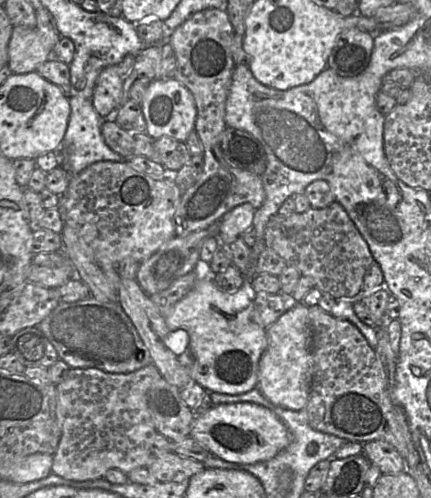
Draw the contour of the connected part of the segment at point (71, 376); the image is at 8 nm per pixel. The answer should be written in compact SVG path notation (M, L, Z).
M151 363L141 369L130 373L109 373L98 368L71 368L66 379L56 385L57 407L56 416L62 430L61 439L56 452L53 455L52 473L64 479L74 481L96 480L105 478L109 469L119 469L127 474L131 470L139 467L146 467L151 457L151 442L153 435L157 432L147 401L147 393L150 387L163 378L157 367Z

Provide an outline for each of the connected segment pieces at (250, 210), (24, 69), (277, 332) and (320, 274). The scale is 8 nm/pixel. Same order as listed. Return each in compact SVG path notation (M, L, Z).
M244 203L224 214L219 220L217 236L221 245L232 243L238 237L241 237L246 230L253 228L255 211L253 205Z
M17 26L13 28L9 42L8 67L13 74L27 74L35 72L37 68L50 59L51 50L47 50L42 43L42 35L37 28Z
M297 302L267 328L267 347L258 364L257 388L274 405L302 410L306 407L313 376L309 307Z
M334 201L325 208L310 208L290 216L276 214L265 227L266 247L281 256L302 276L311 277L316 288L335 299L354 297L363 286L364 277L375 260L367 242L341 204Z

